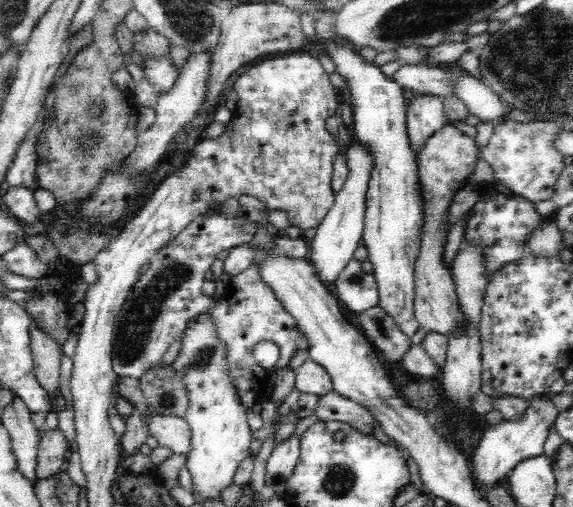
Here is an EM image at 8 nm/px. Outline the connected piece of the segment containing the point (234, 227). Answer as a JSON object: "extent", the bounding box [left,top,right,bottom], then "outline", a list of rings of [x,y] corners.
{"extent":[112,214,260,380],"outline":[[[221,214],[199,215],[163,249],[157,250],[149,261],[149,269],[140,275],[132,287],[128,301],[120,309],[119,317],[115,321],[112,336],[112,368],[117,376],[139,380],[153,366],[159,365],[167,349],[184,333],[186,322],[198,313],[210,312],[215,308],[223,296],[214,298],[203,294],[202,286],[205,283],[205,273],[211,268],[217,254],[223,249],[230,250],[239,247],[243,240],[252,240],[253,235],[259,231],[260,225],[249,221],[247,217],[225,219]]]}

